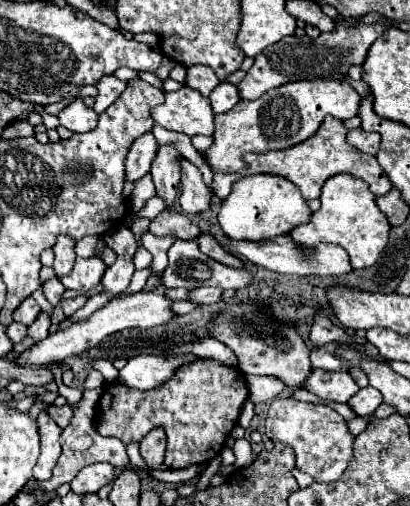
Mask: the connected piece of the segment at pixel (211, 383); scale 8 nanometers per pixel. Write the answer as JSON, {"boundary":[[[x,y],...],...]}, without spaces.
{"boundary":[[[196,357],[178,367],[166,383],[150,391],[132,389],[120,381],[106,381],[102,385],[102,397],[94,421],[100,435],[116,437],[124,445],[138,443],[148,431],[162,427],[166,431],[164,463],[168,469],[182,469],[208,463],[222,453],[224,441],[234,429],[246,399],[248,385],[240,369],[228,367],[216,359]]]}

